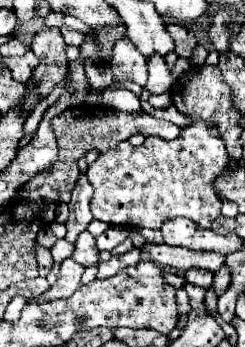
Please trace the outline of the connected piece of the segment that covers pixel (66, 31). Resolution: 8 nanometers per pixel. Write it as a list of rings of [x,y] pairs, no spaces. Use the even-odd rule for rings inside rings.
[[[63,25],[60,29],[64,41],[67,45],[81,46],[84,39],[84,34],[80,31],[73,30],[66,25]]]

